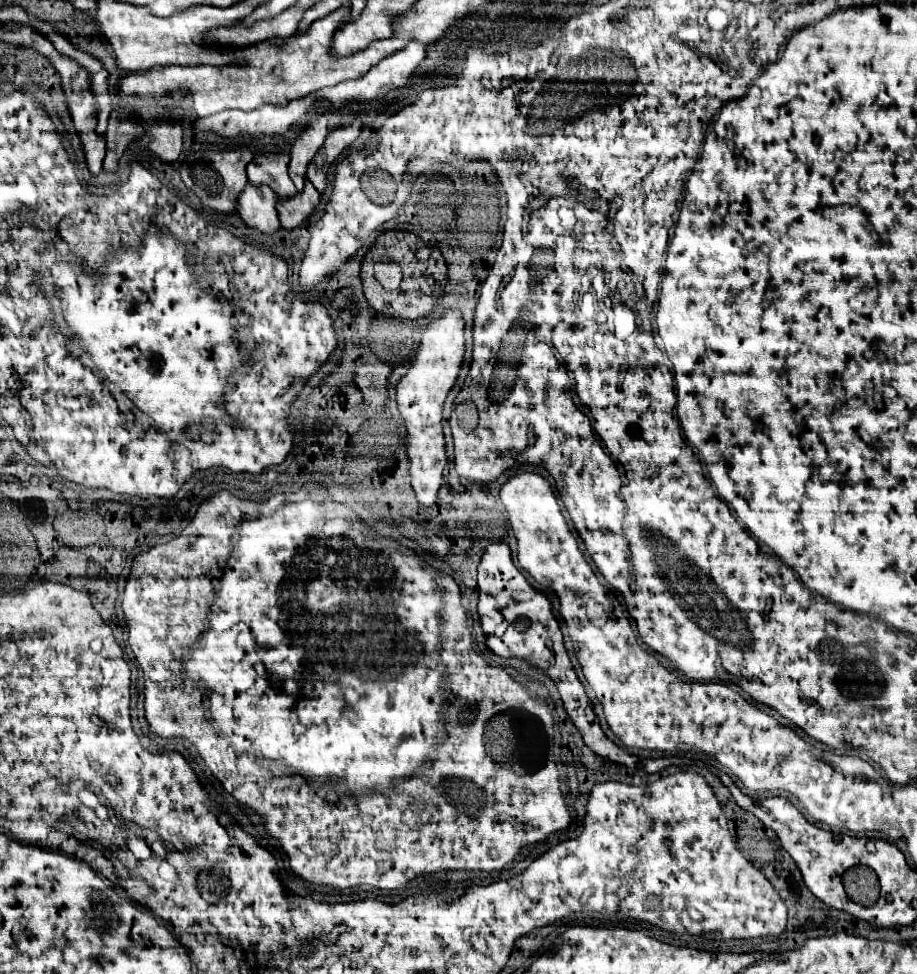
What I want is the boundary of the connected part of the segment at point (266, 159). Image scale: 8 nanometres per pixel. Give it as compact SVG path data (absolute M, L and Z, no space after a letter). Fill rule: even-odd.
M258 155L248 165L248 181L252 185L270 185L276 197L286 199L296 193L288 175L288 155Z

